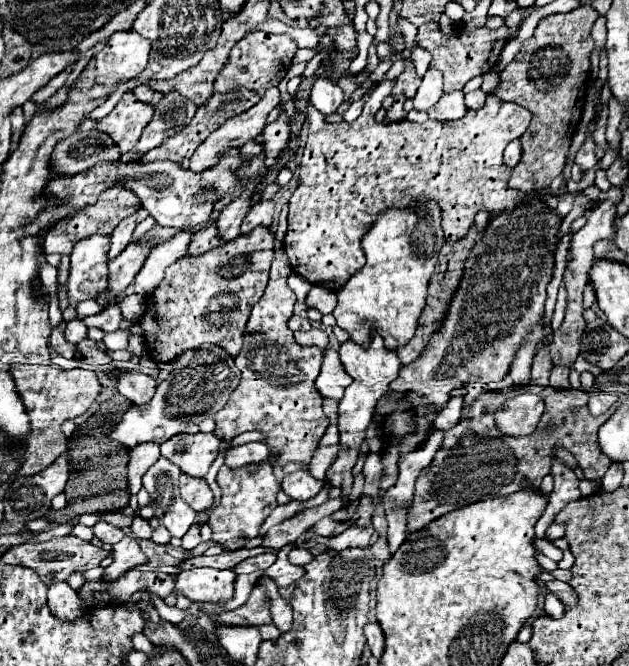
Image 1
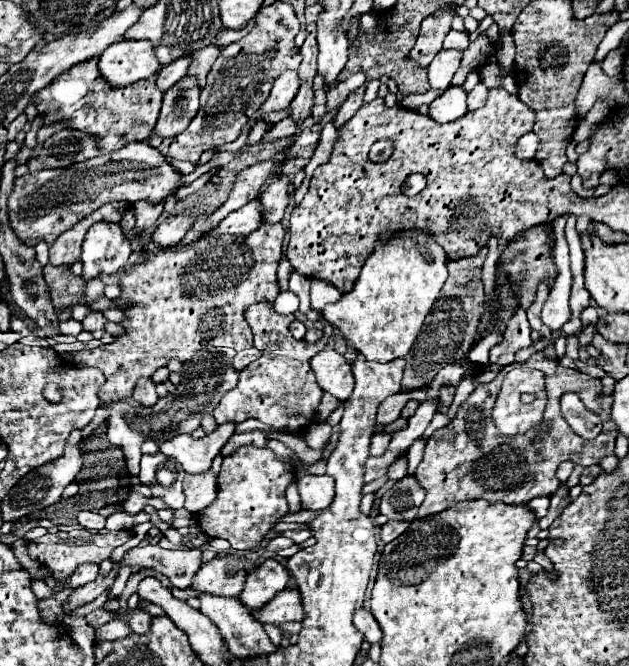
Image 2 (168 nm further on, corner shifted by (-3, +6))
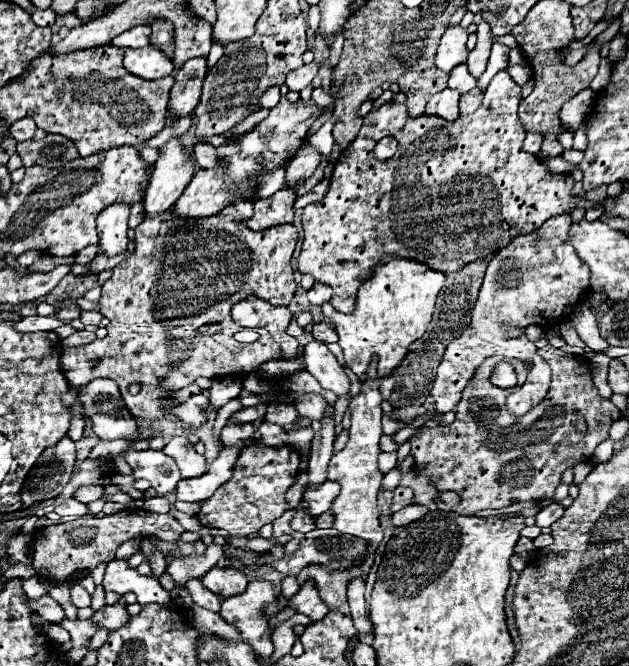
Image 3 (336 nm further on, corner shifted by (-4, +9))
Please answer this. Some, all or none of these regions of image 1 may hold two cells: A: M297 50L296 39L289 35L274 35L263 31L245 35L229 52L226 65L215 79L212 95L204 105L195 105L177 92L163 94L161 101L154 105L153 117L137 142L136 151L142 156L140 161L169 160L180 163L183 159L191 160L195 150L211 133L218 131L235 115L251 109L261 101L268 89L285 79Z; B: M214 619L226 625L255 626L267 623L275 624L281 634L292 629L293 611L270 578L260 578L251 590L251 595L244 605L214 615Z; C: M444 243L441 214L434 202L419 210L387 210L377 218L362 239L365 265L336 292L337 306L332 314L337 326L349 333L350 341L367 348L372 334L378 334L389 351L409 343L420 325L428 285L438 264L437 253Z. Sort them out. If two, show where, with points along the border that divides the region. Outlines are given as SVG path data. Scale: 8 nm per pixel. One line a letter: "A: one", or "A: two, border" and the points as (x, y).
A: two, border (198, 106), (192, 119), (181, 130), (141, 155)
B: two, border (257, 584), (264, 588), (270, 600), (269, 609), (273, 622)
C: one

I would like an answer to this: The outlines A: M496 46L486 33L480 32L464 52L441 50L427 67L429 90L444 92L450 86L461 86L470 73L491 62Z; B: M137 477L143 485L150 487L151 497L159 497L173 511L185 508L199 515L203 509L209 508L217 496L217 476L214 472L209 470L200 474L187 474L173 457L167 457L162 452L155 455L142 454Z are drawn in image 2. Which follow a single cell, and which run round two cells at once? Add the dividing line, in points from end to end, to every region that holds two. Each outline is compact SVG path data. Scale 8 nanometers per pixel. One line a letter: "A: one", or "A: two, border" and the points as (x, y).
A: two, border (462, 52), (459, 64), (451, 76), (451, 85)
B: two, border (187, 474), (182, 484), (184, 507)

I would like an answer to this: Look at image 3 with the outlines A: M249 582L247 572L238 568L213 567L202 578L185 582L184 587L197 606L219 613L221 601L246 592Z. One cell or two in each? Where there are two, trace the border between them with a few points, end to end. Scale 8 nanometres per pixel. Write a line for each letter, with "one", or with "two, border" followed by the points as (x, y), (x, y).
A: two, border (200, 579), (204, 585), (223, 599)

